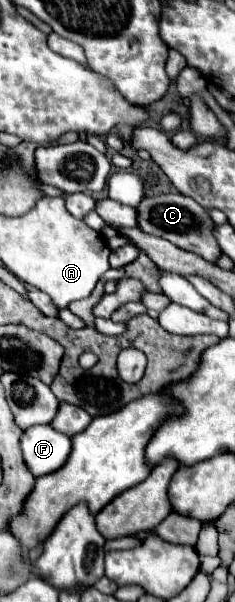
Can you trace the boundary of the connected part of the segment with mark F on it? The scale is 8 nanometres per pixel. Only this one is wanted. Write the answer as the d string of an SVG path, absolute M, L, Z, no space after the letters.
M33 425L23 431L23 461L35 477L57 471L71 451L71 439L51 425Z

